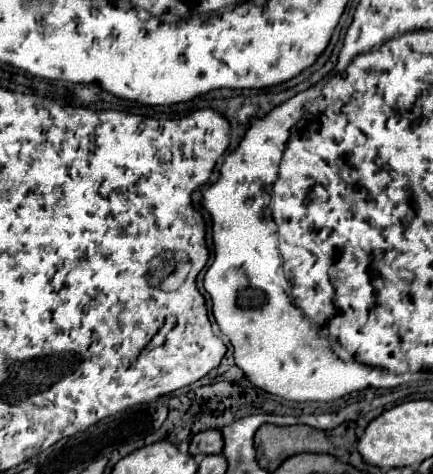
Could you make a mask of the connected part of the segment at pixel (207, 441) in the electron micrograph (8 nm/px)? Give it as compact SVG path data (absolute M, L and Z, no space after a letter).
M208 429L204 433L196 433L196 437L192 437L190 441L190 455L198 457L198 455L216 455L220 453L224 447L222 441L222 433L216 429Z

